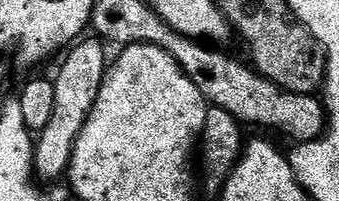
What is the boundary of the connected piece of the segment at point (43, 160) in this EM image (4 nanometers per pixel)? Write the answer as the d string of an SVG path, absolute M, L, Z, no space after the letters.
M80 39L75 42L67 50L64 62L60 65L60 70L54 74L54 115L50 118L50 124L43 129L38 135L36 146L36 160L34 162L34 173L37 178L40 177L44 181L56 181L65 176L68 171L68 164L72 162L72 152L76 146L78 135L82 131L82 127L86 123L86 119L90 115L90 111L94 107L94 103L98 99L98 91L104 82L104 74L110 68L110 56L104 48L105 42L100 39Z

